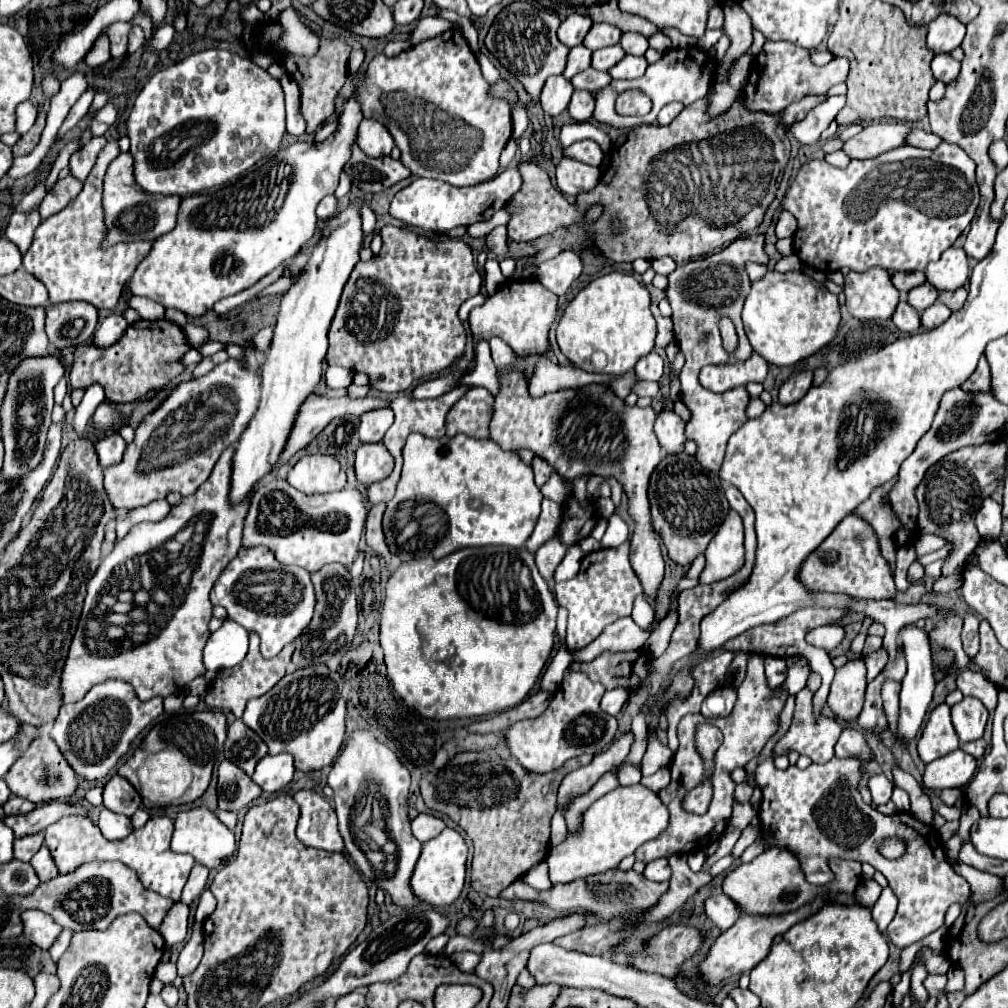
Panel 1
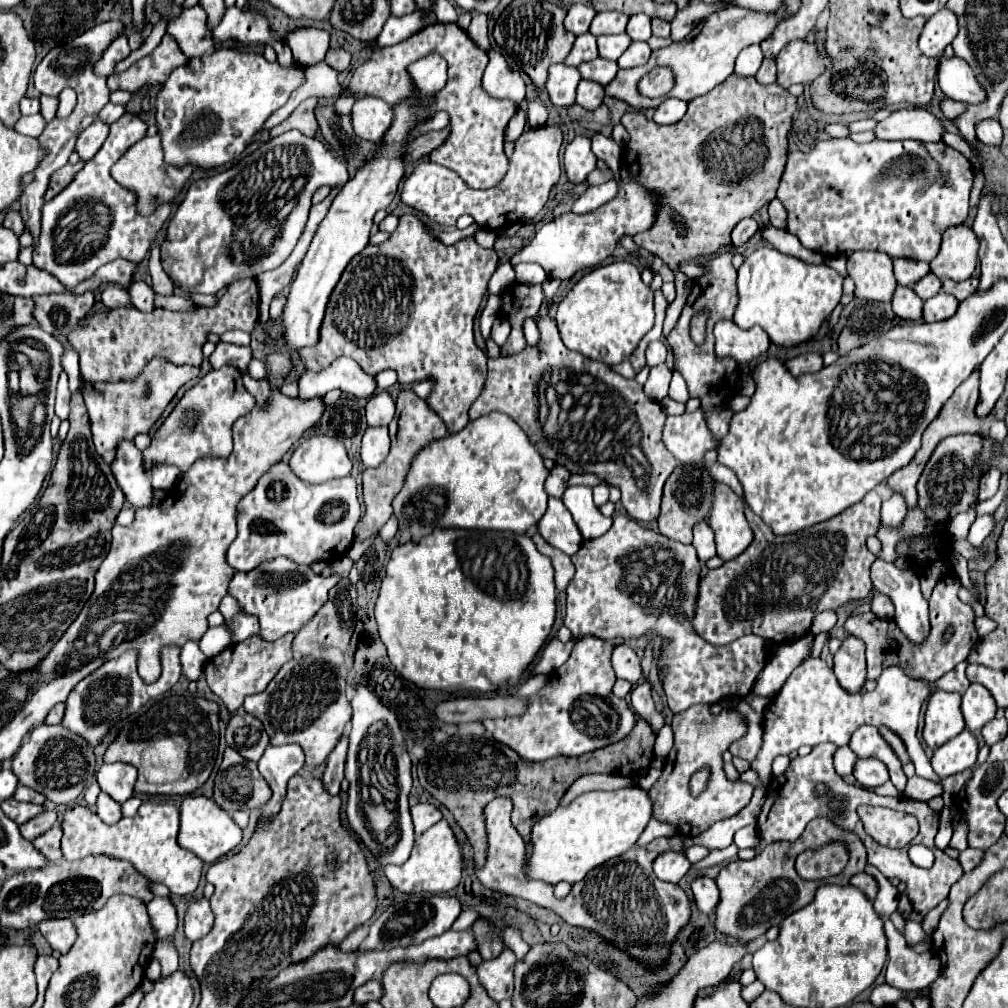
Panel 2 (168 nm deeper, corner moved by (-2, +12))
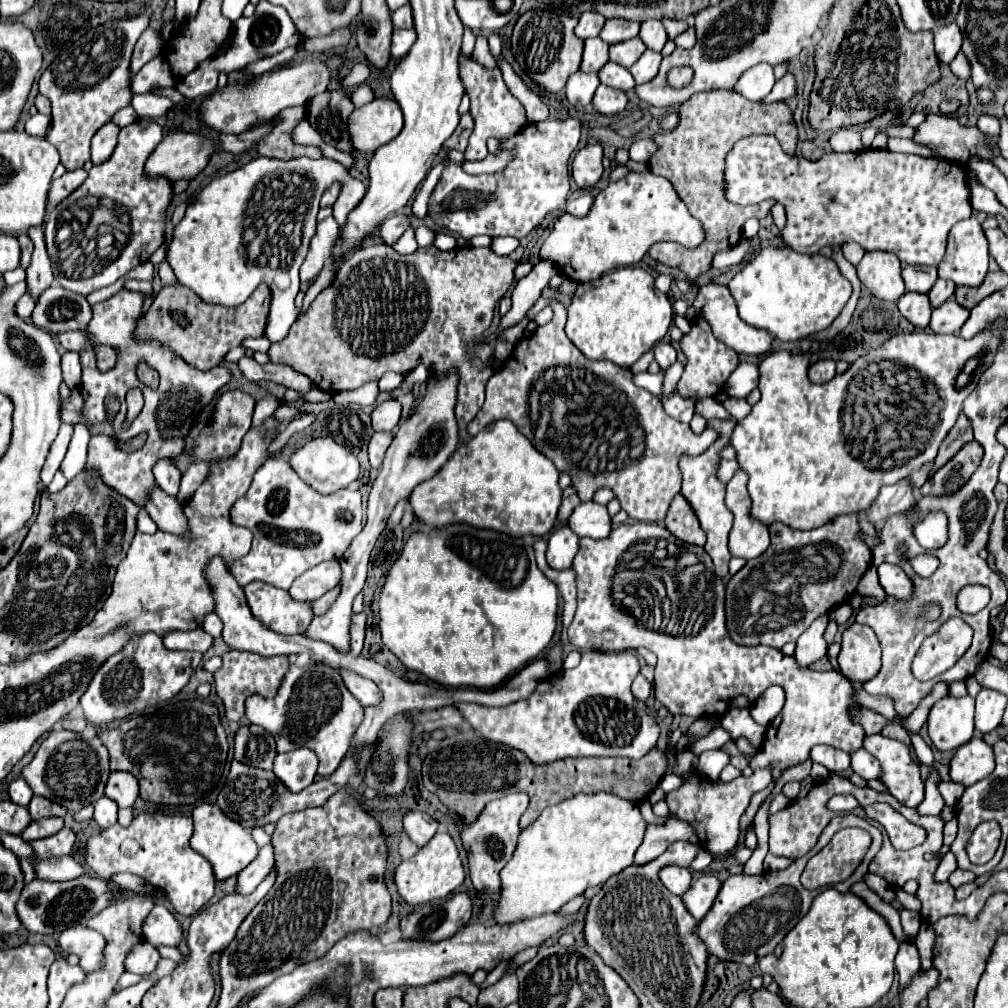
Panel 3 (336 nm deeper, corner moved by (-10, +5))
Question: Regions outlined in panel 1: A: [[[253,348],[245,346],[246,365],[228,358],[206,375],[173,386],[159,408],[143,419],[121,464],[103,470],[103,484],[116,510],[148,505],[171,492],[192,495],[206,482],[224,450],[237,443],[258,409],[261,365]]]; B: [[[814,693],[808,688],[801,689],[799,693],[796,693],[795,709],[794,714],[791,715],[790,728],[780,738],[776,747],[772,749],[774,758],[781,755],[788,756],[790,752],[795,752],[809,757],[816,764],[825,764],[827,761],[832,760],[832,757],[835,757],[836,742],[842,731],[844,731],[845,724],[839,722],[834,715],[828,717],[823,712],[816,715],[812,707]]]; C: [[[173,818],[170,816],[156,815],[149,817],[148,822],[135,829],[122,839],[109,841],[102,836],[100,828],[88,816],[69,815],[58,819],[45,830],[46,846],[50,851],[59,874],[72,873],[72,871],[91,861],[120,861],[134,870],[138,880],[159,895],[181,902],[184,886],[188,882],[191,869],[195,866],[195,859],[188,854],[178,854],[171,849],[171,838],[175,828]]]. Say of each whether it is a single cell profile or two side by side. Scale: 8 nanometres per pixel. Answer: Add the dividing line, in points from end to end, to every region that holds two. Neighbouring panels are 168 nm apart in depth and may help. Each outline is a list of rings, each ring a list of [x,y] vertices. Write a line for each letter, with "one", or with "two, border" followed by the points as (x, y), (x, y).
A: one
B: one
C: one

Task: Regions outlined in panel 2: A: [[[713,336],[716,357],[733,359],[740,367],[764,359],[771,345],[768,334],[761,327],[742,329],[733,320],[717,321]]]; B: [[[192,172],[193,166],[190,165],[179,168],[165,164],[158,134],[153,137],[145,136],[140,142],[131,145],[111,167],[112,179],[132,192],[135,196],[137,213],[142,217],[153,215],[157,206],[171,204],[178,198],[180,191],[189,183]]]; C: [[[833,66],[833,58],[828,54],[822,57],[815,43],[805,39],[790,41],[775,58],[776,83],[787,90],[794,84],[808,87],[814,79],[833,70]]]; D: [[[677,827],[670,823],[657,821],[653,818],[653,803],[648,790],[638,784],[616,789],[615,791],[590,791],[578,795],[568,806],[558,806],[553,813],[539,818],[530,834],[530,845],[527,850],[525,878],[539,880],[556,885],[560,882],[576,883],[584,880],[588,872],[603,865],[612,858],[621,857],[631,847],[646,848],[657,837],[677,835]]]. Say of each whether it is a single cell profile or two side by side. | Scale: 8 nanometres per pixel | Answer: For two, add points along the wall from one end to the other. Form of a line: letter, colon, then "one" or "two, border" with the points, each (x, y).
A: one
B: one
C: one
D: two, border (652, 817), (635, 841), (635, 845)

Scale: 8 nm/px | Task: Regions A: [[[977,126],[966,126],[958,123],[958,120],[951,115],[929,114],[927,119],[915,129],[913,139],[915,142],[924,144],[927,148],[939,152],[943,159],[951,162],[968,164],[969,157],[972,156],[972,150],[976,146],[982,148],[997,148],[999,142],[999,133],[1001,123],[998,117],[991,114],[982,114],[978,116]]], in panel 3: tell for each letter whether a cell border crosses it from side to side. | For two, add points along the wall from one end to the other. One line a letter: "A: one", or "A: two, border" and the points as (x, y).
A: two, border (977, 126), (985, 134), (998, 134)

